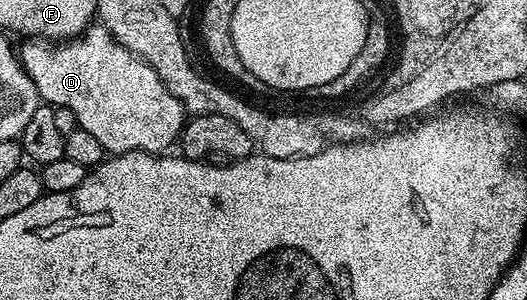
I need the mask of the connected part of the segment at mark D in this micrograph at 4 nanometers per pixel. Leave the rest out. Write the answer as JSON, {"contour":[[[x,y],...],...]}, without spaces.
{"contour":[[[91,25],[89,26],[81,35],[77,38],[68,41],[25,41],[22,47],[19,47],[19,58],[23,69],[31,77],[31,81],[35,85],[38,96],[46,104],[52,105],[53,107],[66,107],[71,109],[71,113],[75,113],[77,118],[77,126],[87,129],[87,133],[92,133],[92,135],[97,138],[99,145],[103,145],[103,149],[106,153],[112,153],[113,155],[122,155],[128,151],[151,151],[154,153],[165,153],[170,150],[169,147],[178,142],[179,136],[181,134],[181,128],[185,126],[187,122],[187,112],[185,106],[176,99],[167,89],[167,85],[163,83],[159,75],[156,73],[155,69],[135,54],[134,52],[129,52],[126,48],[122,47],[117,43],[115,37],[102,25]]]}

